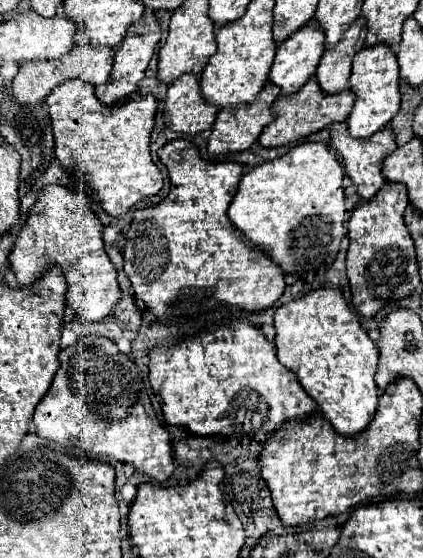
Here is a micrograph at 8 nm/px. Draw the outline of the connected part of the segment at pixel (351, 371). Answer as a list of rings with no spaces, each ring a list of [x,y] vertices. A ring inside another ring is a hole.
[[[319,288],[275,312],[275,348],[283,366],[297,374],[303,390],[317,402],[341,436],[357,438],[375,418],[379,390],[373,380],[379,350],[335,288]]]

